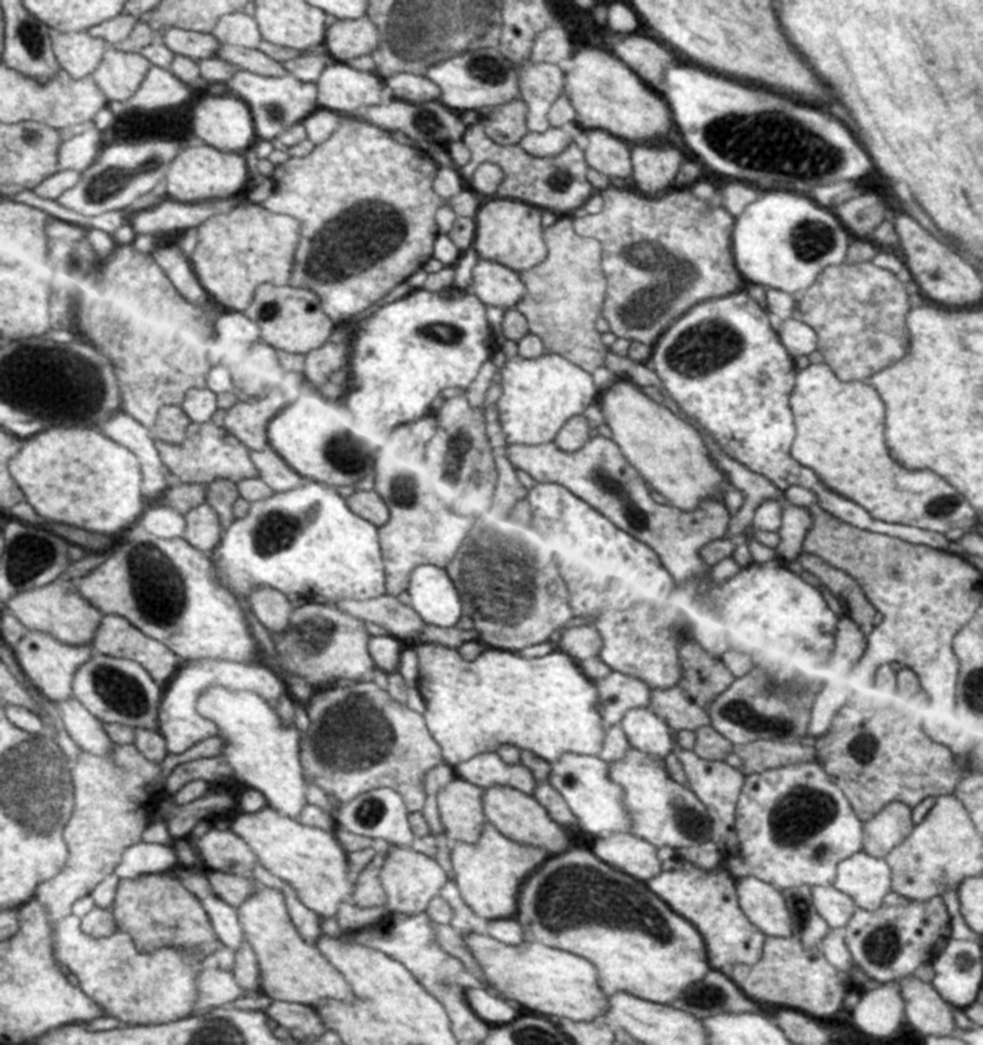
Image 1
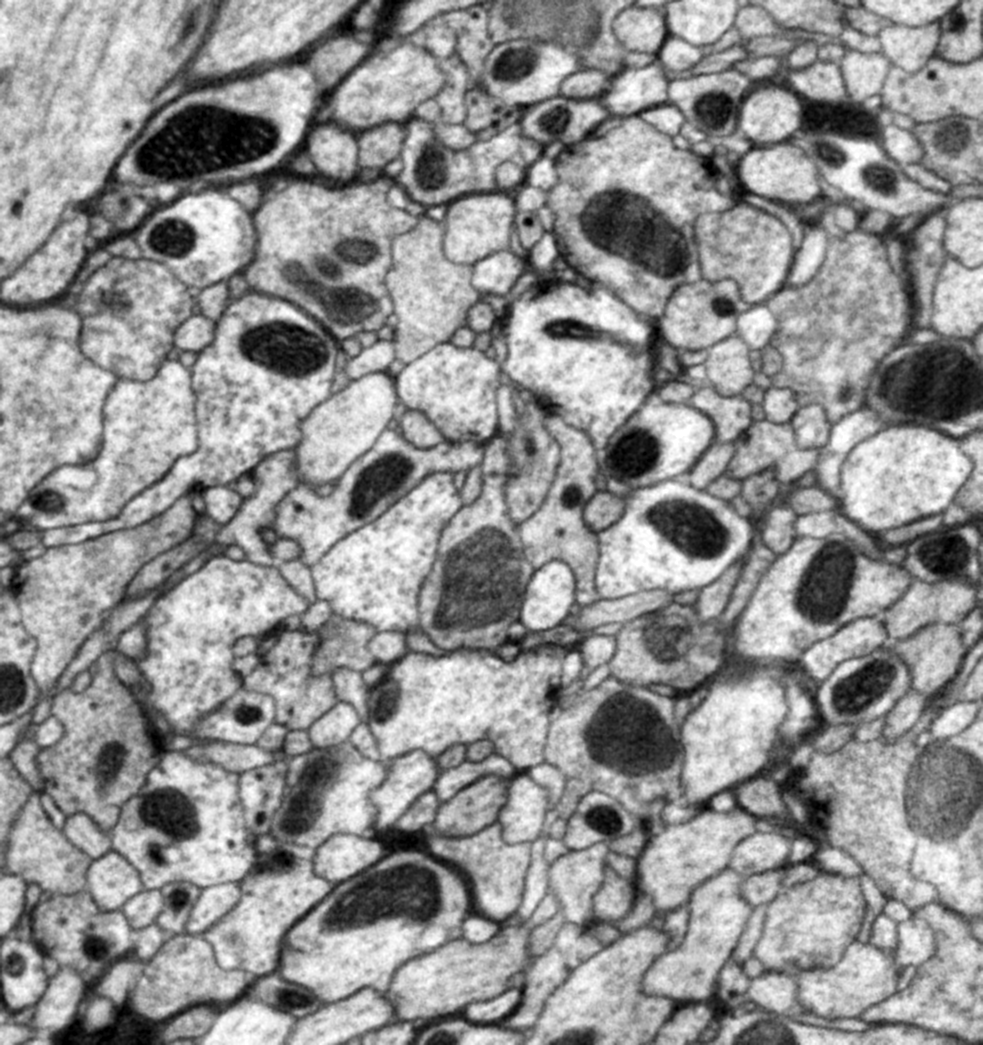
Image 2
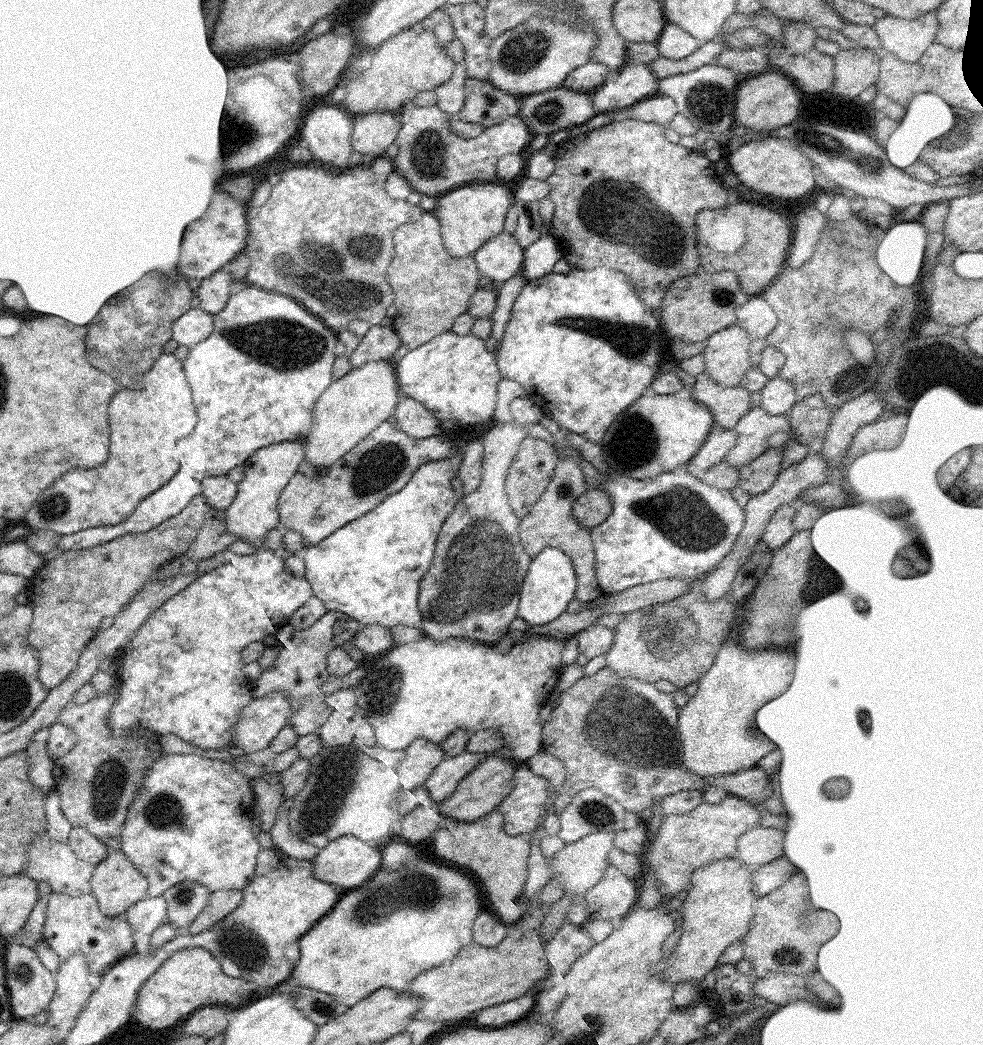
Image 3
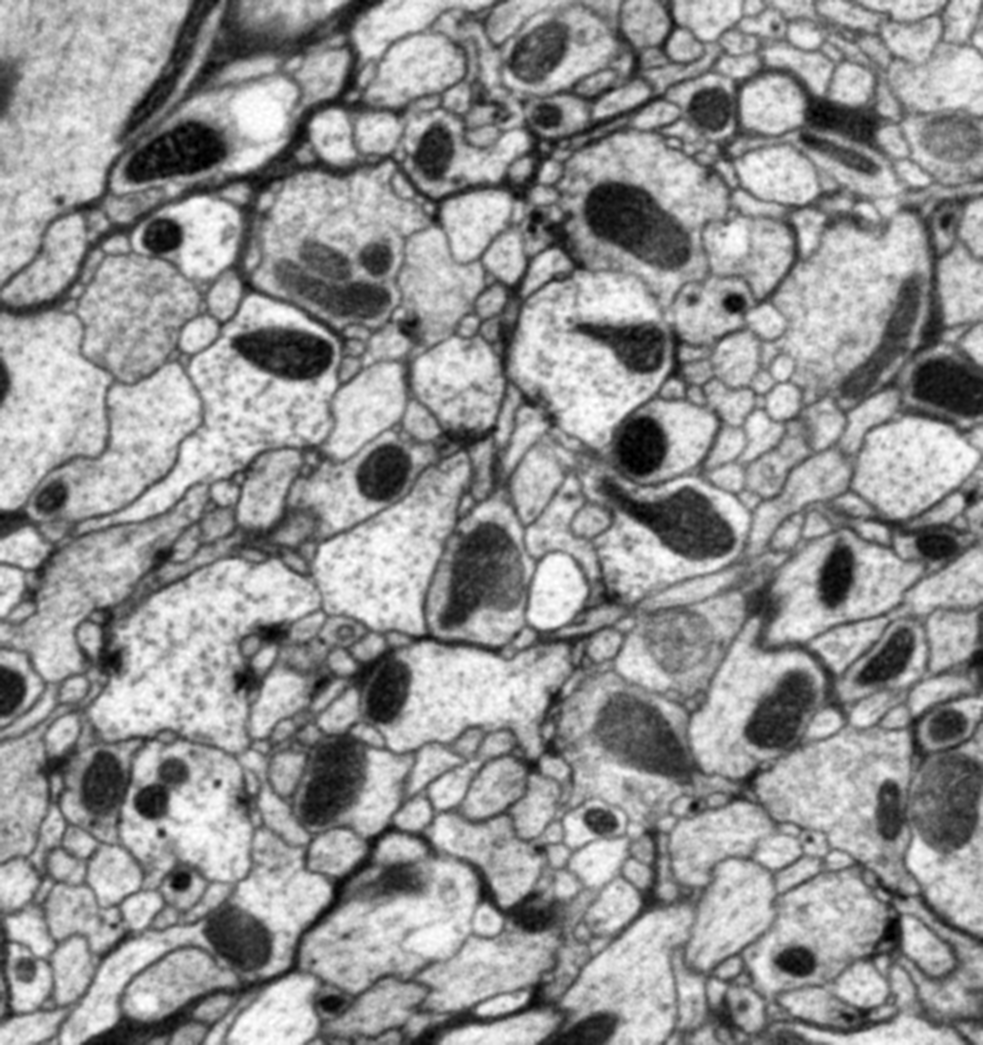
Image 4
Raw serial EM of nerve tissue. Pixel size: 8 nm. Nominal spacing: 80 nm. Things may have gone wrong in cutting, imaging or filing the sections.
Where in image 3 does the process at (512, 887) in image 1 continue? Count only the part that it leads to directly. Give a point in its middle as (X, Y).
(499, 860)

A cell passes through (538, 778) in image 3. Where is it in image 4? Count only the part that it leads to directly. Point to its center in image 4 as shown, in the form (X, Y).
(532, 814)

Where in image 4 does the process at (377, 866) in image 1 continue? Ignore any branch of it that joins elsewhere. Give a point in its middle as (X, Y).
(618, 904)

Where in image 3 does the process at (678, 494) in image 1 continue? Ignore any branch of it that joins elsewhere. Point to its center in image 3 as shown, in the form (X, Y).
(350, 408)

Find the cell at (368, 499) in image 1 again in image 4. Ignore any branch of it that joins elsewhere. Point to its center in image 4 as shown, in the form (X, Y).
(592, 521)

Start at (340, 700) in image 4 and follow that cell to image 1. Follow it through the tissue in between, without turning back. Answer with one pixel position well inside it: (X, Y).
(649, 734)

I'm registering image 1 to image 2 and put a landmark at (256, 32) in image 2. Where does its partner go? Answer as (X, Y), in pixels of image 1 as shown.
(731, 35)

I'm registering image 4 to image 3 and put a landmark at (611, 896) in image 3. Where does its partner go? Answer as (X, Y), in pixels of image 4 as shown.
(616, 903)

